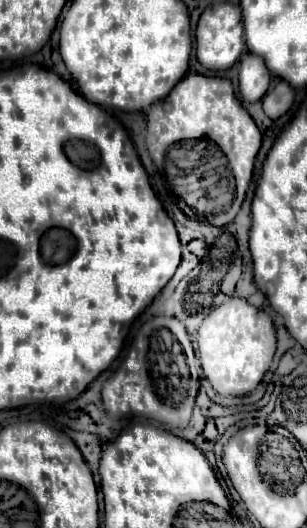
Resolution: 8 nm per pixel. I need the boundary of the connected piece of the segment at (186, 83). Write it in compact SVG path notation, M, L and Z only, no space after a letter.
M190 72L174 86L174 92L170 92L170 96L166 96L164 100L154 102L150 106L146 113L146 119L146 146L150 158L159 170L163 169L168 146L174 142L206 136L222 148L222 152L226 154L226 158L230 162L232 174L236 178L234 200L226 212L228 222L232 222L246 197L248 184L252 180L254 158L256 158L260 144L262 144L262 134L256 128L250 114L242 108L240 100L234 96L232 82L228 78L204 76L204 74Z

